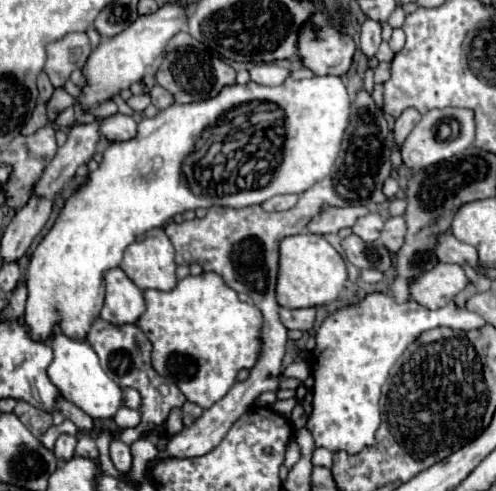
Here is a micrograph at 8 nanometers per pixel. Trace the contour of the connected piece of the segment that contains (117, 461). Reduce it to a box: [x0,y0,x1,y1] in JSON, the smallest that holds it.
[111,439,131,473]

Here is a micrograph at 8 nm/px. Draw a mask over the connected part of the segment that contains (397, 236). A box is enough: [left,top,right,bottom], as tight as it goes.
[381,217,407,253]

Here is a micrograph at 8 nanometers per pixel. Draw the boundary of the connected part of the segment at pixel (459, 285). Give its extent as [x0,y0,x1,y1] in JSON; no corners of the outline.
[411,263,469,309]

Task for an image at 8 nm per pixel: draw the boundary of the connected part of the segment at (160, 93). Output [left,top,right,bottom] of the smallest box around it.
[151,85,173,109]

